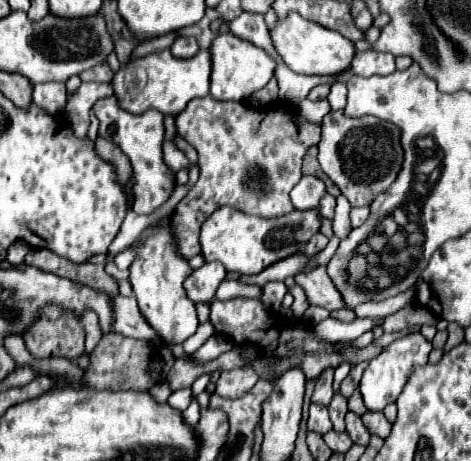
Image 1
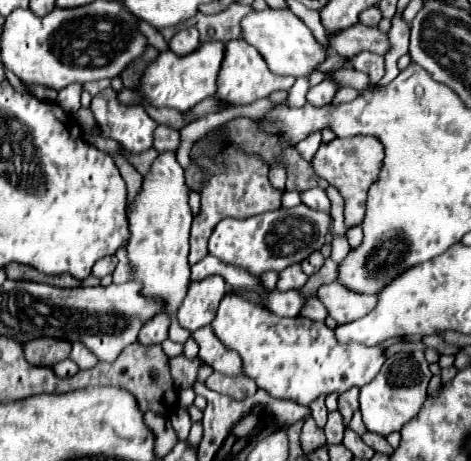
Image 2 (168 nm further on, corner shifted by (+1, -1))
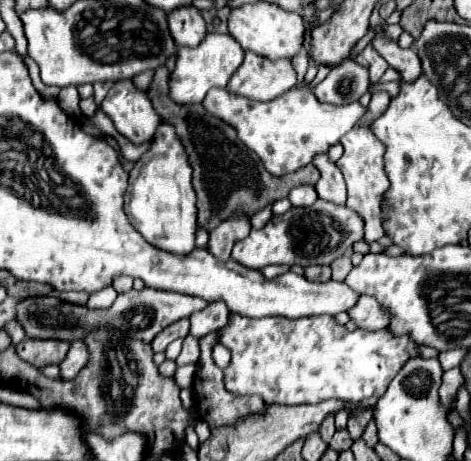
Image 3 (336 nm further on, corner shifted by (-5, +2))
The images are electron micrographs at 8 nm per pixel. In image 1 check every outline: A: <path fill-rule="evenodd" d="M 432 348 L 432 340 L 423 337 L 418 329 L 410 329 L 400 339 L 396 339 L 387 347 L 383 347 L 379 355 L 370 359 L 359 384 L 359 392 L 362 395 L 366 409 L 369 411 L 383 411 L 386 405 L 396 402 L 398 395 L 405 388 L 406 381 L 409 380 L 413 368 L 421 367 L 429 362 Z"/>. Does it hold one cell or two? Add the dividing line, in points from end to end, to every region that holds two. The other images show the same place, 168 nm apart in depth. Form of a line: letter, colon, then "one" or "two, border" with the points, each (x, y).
A: one

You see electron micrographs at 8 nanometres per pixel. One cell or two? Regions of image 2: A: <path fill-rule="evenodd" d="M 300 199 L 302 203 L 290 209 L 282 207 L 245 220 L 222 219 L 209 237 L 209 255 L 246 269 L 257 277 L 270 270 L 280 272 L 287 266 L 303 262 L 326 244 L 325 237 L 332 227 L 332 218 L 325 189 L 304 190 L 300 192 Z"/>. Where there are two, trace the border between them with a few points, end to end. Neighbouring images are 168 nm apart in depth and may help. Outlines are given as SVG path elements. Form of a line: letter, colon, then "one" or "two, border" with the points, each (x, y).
A: two, border (302, 203), (311, 208), (324, 210), (329, 213)

